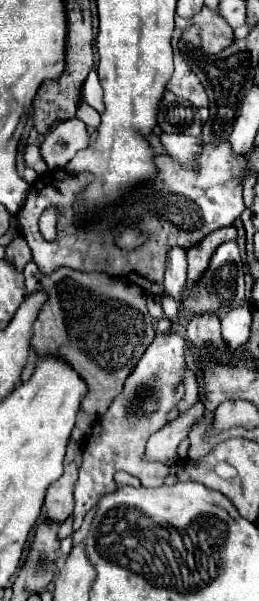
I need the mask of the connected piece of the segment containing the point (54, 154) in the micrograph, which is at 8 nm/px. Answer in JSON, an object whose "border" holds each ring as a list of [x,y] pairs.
{"border":[[[67,119],[65,123],[57,123],[41,145],[41,155],[49,169],[65,167],[77,151],[87,149],[89,135],[85,123],[81,119]]]}

